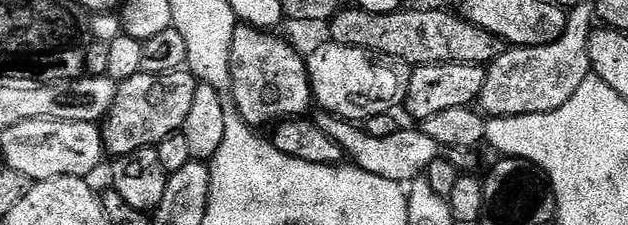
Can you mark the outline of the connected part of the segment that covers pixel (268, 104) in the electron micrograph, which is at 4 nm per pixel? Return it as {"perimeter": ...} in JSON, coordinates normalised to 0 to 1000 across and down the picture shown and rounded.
{"perimeter":[[[377,111],[366,182],[366,324],[368,471],[403,573],[416,573],[425,547],[438,556],[454,529],[475,529],[489,516],[490,489],[498,489],[497,382],[486,249],[476,244],[455,178],[444,173],[432,133]]]}

